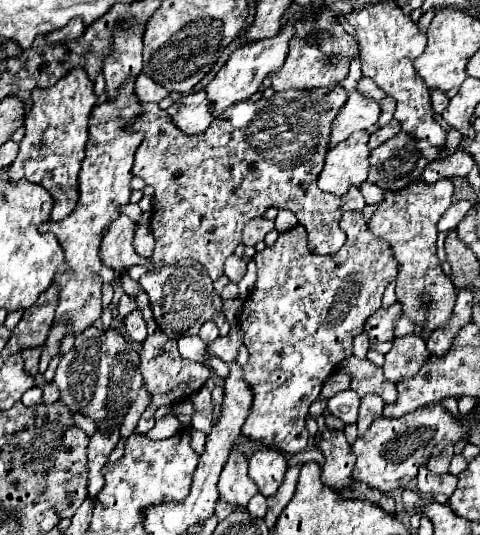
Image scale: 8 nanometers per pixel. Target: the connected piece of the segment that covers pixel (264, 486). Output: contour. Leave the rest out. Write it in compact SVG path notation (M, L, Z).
M258 450L250 458L248 476L256 482L258 492L266 498L274 496L278 486L282 484L282 476L286 472L286 458L276 450Z

